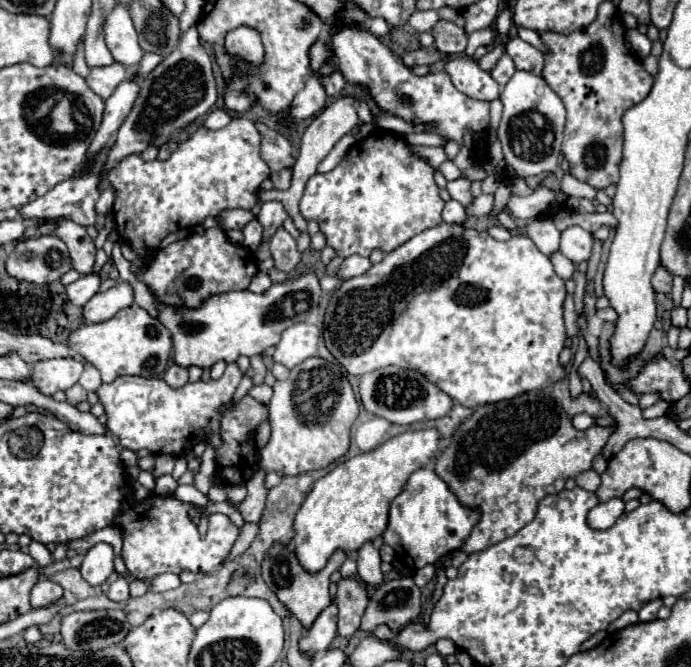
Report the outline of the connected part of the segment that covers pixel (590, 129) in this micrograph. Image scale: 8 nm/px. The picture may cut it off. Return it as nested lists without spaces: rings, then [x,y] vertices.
[[[602,2],[592,24],[568,36],[556,32],[540,34],[550,54],[546,54],[544,80],[560,96],[568,112],[562,154],[570,162],[570,174],[602,190],[618,182],[622,158],[622,114],[642,102],[652,90],[652,76],[624,44],[624,26],[612,2]]]

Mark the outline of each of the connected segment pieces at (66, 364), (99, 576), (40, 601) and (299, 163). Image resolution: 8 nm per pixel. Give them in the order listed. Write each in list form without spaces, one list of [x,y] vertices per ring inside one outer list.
[[[70,356],[42,360],[32,366],[32,382],[42,394],[52,396],[54,392],[68,390],[72,384],[76,384],[80,380],[82,368],[82,362]]]
[[[94,544],[80,566],[82,578],[90,586],[102,586],[114,572],[114,550],[110,544]]]
[[[42,578],[32,588],[30,602],[32,602],[32,608],[36,608],[36,606],[48,606],[48,602],[56,602],[56,598],[62,598],[62,588],[56,582]]]
[[[340,96],[340,98],[336,98],[330,106],[326,106],[326,108],[312,120],[312,124],[306,128],[306,132],[304,132],[304,136],[302,136],[300,150],[298,150],[298,158],[296,158],[296,164],[294,164],[294,174],[292,174],[292,186],[290,186],[286,192],[276,192],[276,190],[264,192],[264,190],[260,190],[260,192],[258,192],[260,202],[266,202],[266,200],[278,200],[278,202],[282,202],[282,206],[286,208],[286,212],[290,214],[290,218],[294,220],[296,228],[298,228],[300,232],[304,232],[304,230],[306,230],[306,220],[304,220],[304,218],[300,216],[300,212],[298,212],[298,202],[300,202],[300,198],[302,198],[304,186],[306,186],[308,178],[316,174],[316,166],[328,156],[328,152],[334,148],[334,144],[336,144],[344,134],[348,134],[356,124],[358,124],[358,114],[356,114],[356,100],[354,100],[354,96]]]

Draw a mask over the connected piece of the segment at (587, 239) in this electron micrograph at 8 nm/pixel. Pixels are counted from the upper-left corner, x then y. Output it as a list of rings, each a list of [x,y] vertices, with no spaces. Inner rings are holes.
[[[572,226],[572,228],[566,228],[562,232],[560,252],[566,258],[570,258],[574,264],[580,264],[580,262],[588,262],[590,260],[592,244],[594,244],[594,238],[592,238],[590,232],[582,230],[580,226]]]

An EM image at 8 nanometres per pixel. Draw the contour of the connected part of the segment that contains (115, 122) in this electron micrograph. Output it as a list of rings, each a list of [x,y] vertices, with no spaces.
[[[126,80],[106,100],[102,124],[100,124],[100,128],[98,128],[98,132],[96,132],[90,148],[88,148],[88,154],[86,154],[84,162],[88,162],[88,158],[96,158],[96,154],[100,154],[100,150],[104,150],[104,146],[108,146],[108,142],[118,132],[120,124],[124,122],[124,118],[132,110],[132,104],[134,104],[134,100],[138,96],[138,90],[140,90],[138,80]]]

